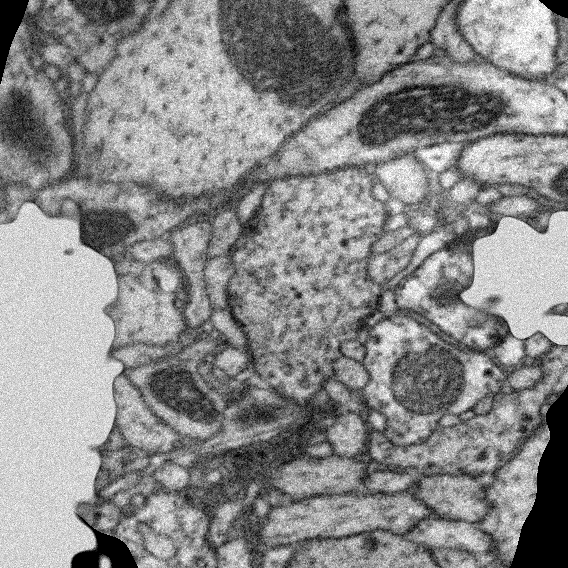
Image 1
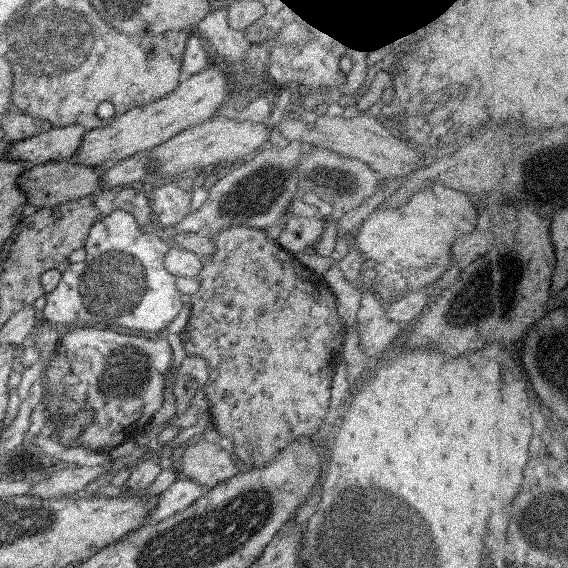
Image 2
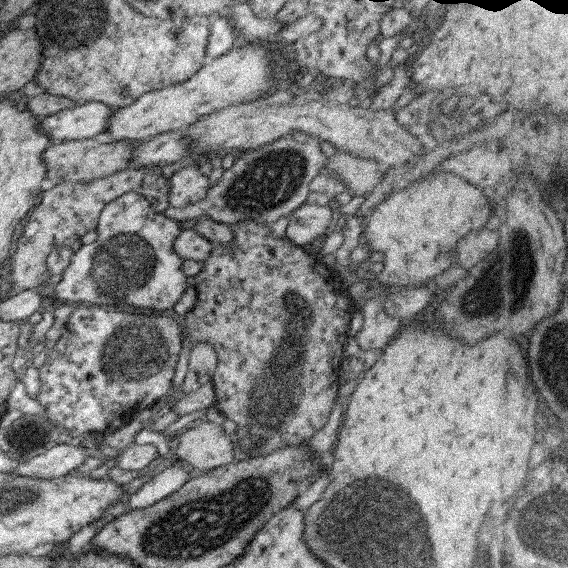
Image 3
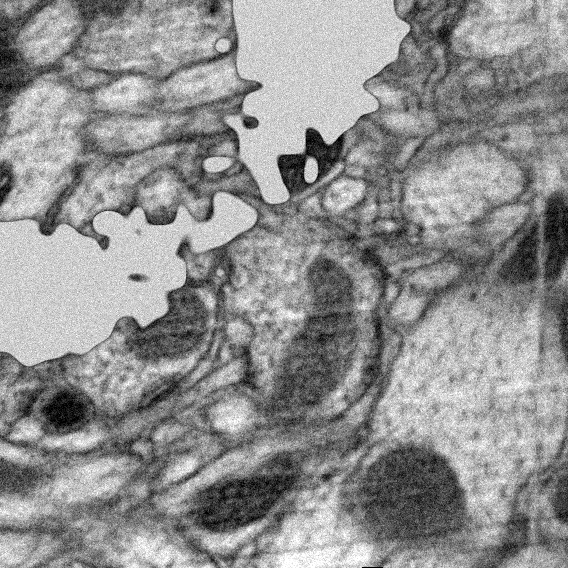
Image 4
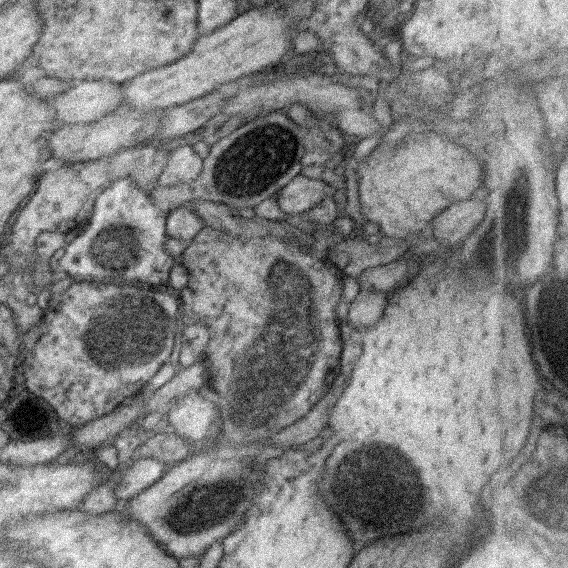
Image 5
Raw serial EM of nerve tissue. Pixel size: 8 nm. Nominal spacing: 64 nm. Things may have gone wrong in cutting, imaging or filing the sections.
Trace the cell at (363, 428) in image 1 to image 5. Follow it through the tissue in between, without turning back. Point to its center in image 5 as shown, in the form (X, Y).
(185, 166)

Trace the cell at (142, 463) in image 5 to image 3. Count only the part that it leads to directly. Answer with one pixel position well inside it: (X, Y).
(162, 486)

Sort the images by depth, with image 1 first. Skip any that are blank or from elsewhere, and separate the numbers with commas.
1, 2, 3, 4, 5

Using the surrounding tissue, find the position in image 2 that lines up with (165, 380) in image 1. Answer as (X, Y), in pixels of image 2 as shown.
(357, 189)

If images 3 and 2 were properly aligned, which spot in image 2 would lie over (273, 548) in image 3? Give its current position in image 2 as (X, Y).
(275, 560)

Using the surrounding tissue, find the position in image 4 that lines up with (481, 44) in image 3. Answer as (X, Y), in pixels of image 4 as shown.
(516, 17)

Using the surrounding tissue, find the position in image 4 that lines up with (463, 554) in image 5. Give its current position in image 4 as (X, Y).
(496, 557)

